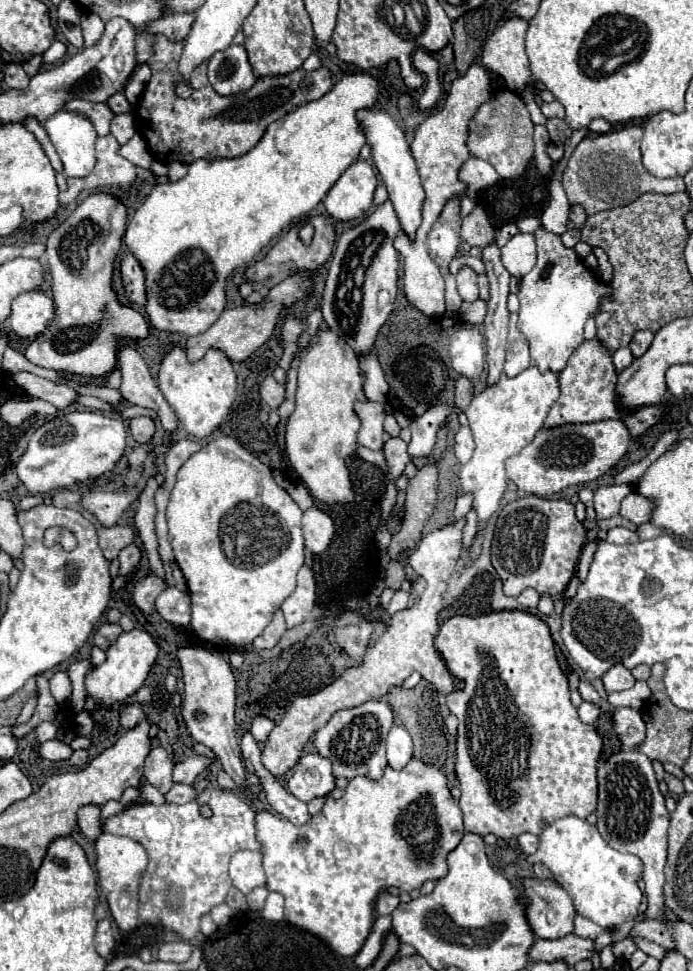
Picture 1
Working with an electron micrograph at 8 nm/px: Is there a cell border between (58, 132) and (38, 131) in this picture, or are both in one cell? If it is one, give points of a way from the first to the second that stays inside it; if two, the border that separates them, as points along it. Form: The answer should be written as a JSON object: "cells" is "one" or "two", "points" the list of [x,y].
{"cells":"two","points":[[43,124],[46,134],[49,136],[63,164],[63,172]]}

